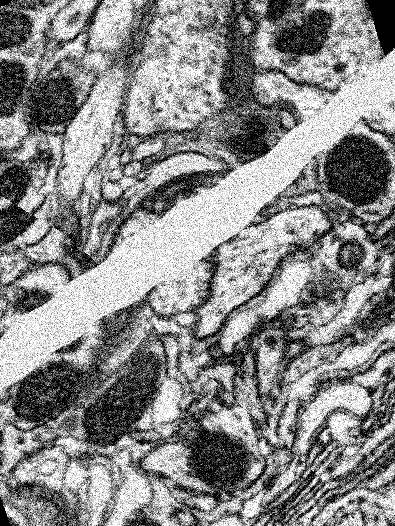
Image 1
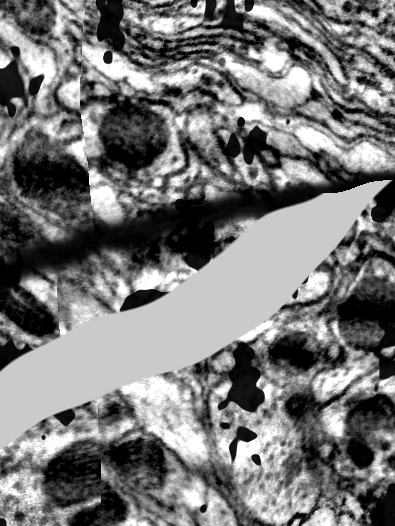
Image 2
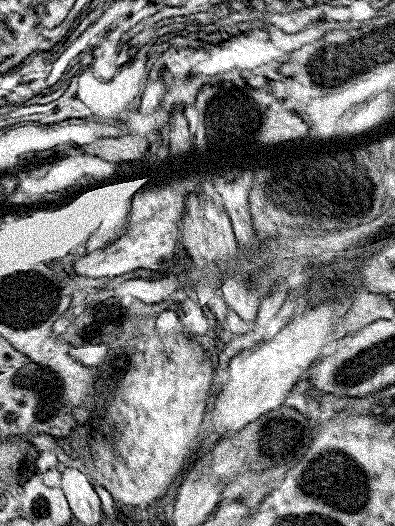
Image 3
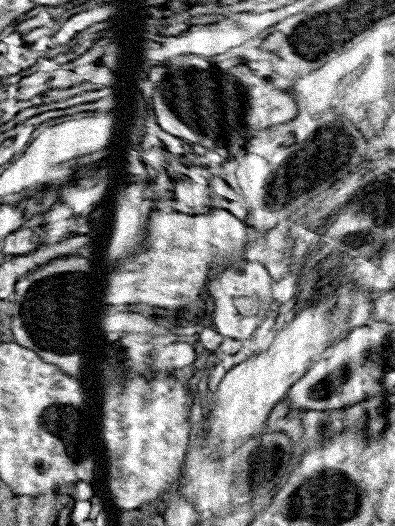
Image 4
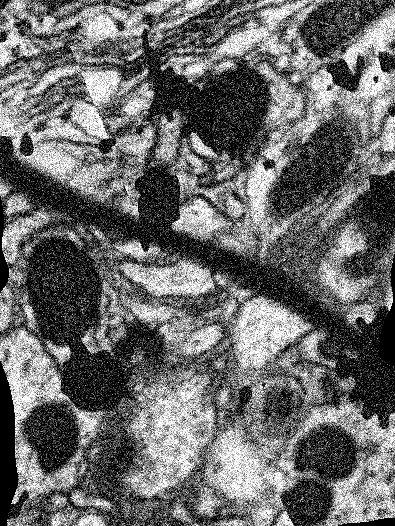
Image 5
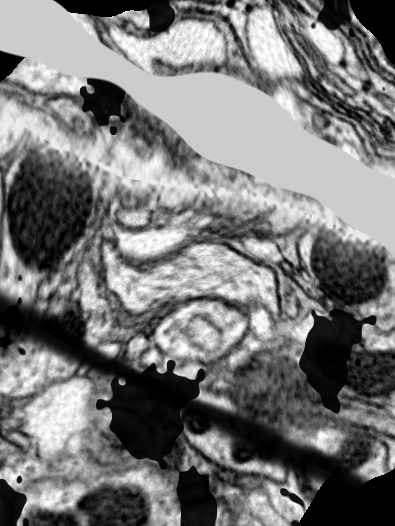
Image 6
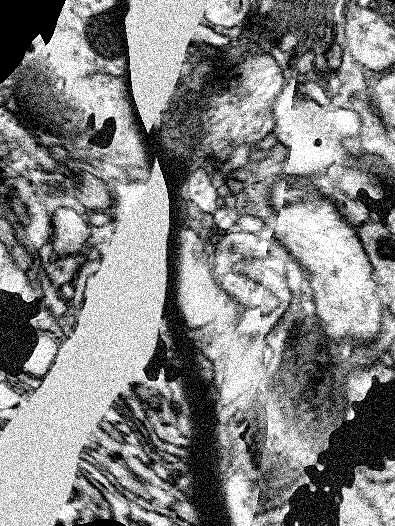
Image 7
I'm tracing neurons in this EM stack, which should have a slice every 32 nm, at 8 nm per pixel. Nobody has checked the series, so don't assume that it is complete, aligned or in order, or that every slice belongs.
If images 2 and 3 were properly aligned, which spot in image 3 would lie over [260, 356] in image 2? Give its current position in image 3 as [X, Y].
[133, 317]

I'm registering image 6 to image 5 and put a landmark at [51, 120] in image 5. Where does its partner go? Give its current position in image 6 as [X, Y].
[239, 2]

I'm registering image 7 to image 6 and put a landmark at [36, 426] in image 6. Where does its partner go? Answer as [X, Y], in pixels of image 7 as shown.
[312, 115]

